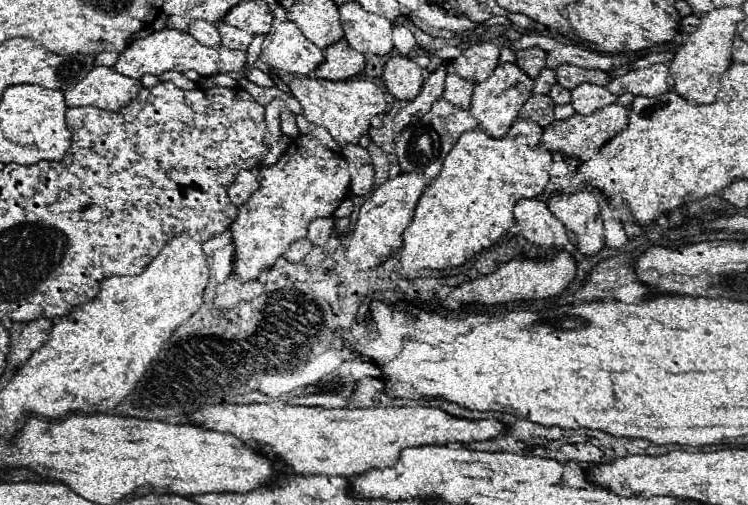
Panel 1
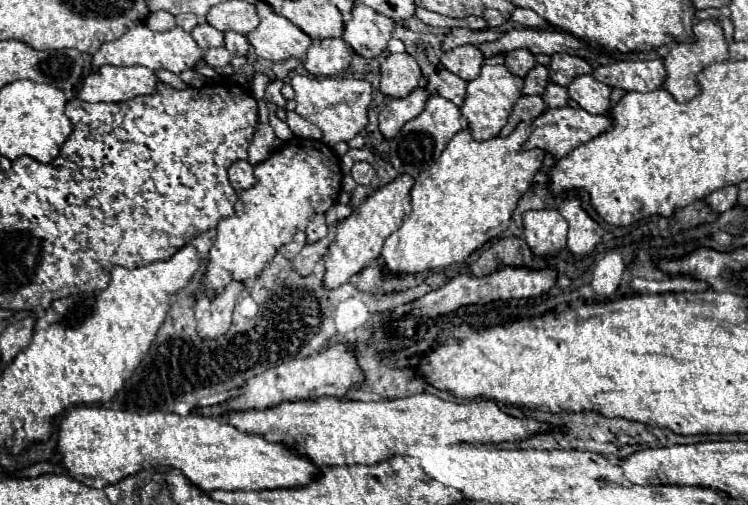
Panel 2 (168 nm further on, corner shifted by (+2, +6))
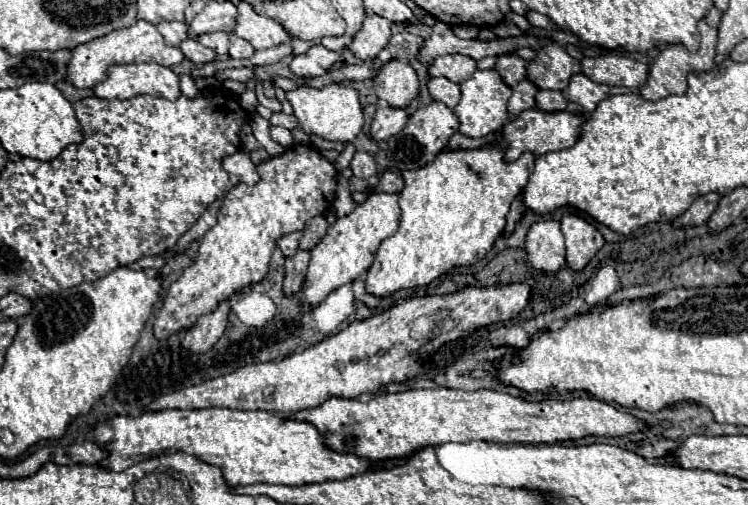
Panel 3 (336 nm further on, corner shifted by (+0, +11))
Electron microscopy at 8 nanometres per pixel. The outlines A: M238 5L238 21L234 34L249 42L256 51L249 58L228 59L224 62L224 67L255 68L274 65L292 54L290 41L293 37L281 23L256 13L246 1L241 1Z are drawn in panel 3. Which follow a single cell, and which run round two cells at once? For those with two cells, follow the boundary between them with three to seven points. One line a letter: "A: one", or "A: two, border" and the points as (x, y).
A: two, border (289, 42), (272, 47), (256, 50)

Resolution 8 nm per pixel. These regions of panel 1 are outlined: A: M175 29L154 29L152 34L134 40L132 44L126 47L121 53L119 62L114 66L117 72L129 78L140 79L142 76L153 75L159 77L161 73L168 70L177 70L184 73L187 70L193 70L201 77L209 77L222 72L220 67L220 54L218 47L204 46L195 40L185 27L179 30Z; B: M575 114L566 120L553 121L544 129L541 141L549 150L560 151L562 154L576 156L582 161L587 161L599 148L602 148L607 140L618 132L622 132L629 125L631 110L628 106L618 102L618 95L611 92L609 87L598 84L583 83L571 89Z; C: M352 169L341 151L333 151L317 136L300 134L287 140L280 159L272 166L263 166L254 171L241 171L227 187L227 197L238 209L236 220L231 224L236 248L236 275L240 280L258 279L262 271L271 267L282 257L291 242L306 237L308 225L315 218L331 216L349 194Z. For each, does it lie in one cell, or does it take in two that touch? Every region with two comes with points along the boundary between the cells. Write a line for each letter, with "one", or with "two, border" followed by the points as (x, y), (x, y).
A: one
B: two, border (617, 102), (607, 103), (588, 113), (576, 111)
C: two, border (255, 172), (259, 187), (238, 209)

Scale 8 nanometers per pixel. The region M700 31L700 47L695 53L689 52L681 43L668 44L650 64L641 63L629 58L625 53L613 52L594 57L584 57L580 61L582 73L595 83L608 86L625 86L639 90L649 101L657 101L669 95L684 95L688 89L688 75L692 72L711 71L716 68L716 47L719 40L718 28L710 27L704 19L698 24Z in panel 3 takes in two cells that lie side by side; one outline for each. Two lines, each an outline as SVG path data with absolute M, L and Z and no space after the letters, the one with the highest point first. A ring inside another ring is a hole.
M704 19L698 24L700 31L700 47L695 53L689 52L681 43L668 44L660 54L651 61L649 78L645 86L639 89L643 97L649 101L657 101L669 95L684 95L688 89L688 75L692 72L711 71L716 68L716 47L719 40L718 28L710 27Z
M613 52L580 61L582 73L595 83L608 86L625 86L639 90L649 78L650 64L629 58L625 53Z

